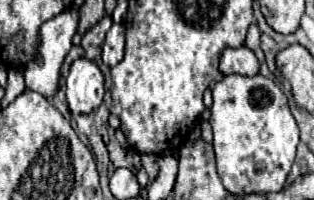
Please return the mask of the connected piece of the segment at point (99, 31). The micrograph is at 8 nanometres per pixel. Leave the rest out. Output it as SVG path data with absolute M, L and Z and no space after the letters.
M104 16L96 26L92 26L84 36L82 36L82 48L88 48L90 44L96 44L100 46L104 42L104 36L108 32L108 28L112 26L112 18L110 16Z

